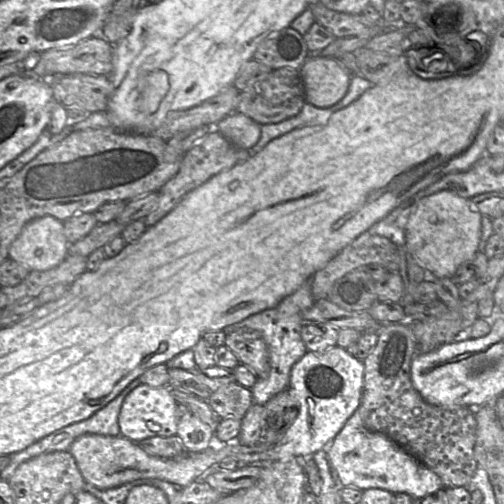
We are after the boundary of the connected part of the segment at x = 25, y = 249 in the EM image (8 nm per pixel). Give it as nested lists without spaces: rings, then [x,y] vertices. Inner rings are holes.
[[[46,215],[27,223],[9,247],[9,257],[30,271],[45,271],[57,267],[68,255],[70,243],[64,234],[63,221]]]

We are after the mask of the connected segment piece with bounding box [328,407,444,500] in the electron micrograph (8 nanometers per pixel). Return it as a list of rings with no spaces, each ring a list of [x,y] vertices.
[[[359,407],[337,433],[328,456],[344,486],[361,490],[381,488],[392,492],[404,492],[415,500],[444,488],[440,477],[415,456],[389,438],[383,432],[365,428]]]

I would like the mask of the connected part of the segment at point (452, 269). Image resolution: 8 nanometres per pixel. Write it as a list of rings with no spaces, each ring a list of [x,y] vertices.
[[[442,190],[424,197],[410,215],[405,228],[405,245],[424,270],[431,271],[438,278],[452,278],[464,262],[472,259],[478,251],[481,238],[482,214],[470,199],[462,198],[454,192]]]

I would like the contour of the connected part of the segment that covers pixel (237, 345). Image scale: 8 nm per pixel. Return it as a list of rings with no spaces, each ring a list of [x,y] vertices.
[[[247,328],[229,329],[224,345],[236,355],[241,364],[249,367],[257,378],[267,376],[270,369],[269,351],[258,331]]]

